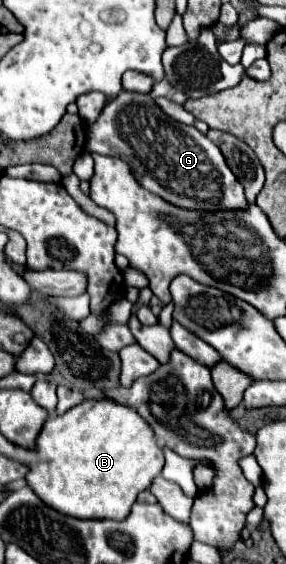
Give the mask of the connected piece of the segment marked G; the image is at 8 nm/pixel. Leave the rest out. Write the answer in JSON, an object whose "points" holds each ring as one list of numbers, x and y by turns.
{"points":[[123,91,113,97,89,127,87,151,123,159,145,189,177,207,199,211,247,207,243,187,227,167,219,147,195,127,175,123,149,95]]}

